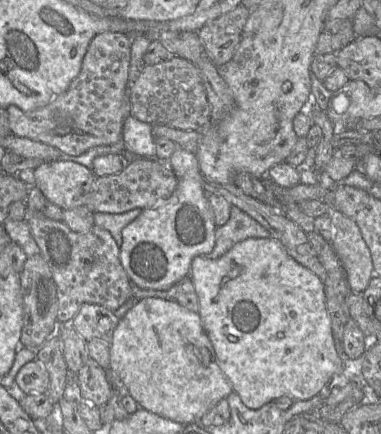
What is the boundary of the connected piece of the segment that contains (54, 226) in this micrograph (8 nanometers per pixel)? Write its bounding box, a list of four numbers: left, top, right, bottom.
[26,207,132,325]

